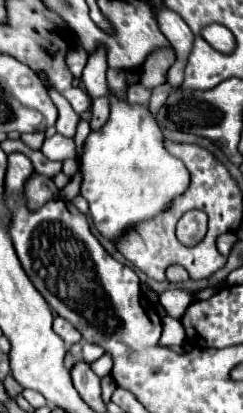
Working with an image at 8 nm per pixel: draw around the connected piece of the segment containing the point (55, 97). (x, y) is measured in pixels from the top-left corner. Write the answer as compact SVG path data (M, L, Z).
M38 75L40 81L44 83L44 87L48 89L48 95L50 99L54 101L56 109L58 109L58 121L56 121L56 131L60 135L66 135L66 137L74 137L74 131L76 131L76 123L78 123L78 115L74 113L74 109L70 107L70 103L66 103L66 99L62 99L62 95L58 95L58 91L54 91L54 87L48 83L46 75Z

